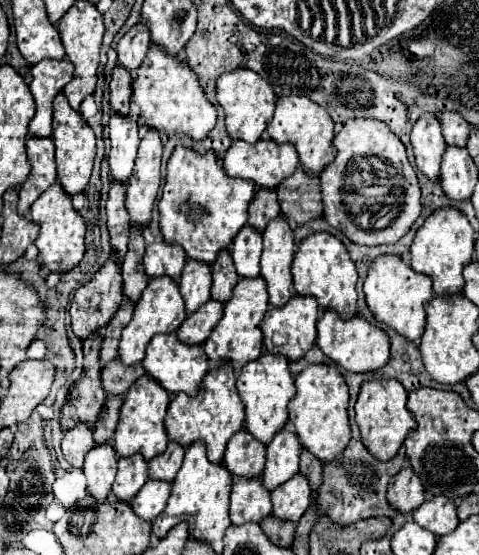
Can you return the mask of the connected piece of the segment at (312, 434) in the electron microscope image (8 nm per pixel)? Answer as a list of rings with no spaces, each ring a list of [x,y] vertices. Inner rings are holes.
[[[310,363],[296,375],[296,395],[288,403],[290,423],[302,447],[310,449],[320,461],[332,461],[340,455],[350,441],[350,419],[348,419],[348,385],[336,365]]]

